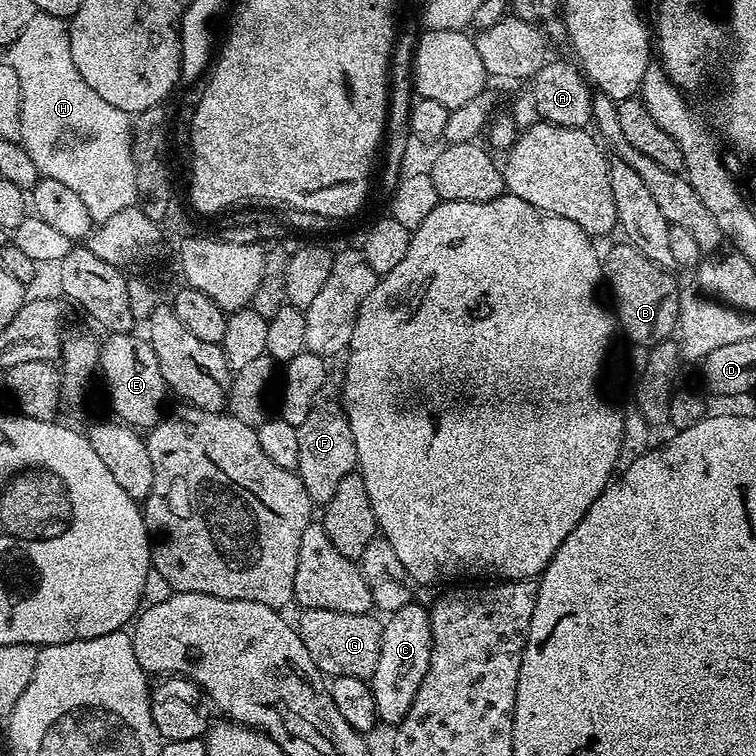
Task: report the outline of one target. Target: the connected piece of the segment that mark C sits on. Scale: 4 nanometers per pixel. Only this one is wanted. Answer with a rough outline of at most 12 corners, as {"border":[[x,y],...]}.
{"border":[[407,604],[383,621],[370,677],[376,715],[406,718],[431,653],[432,618]]}

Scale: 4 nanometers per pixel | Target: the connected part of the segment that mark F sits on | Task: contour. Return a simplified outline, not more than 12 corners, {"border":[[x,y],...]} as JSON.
{"border":[[313,407],[294,469],[316,506],[357,467],[350,422]]}

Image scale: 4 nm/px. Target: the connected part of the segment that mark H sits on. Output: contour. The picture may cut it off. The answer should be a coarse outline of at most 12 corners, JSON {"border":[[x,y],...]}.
{"border":[[65,17],[7,45],[19,141],[93,221],[136,204],[129,113],[86,86]]}

